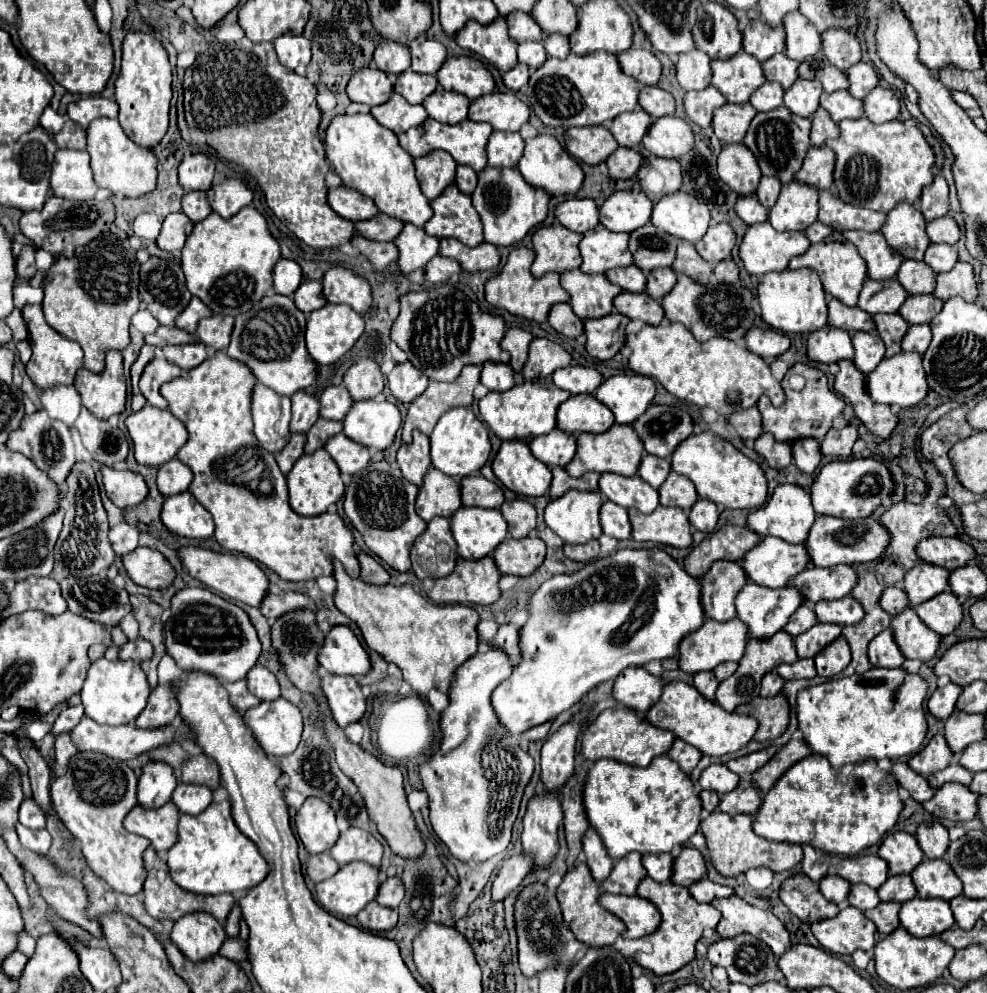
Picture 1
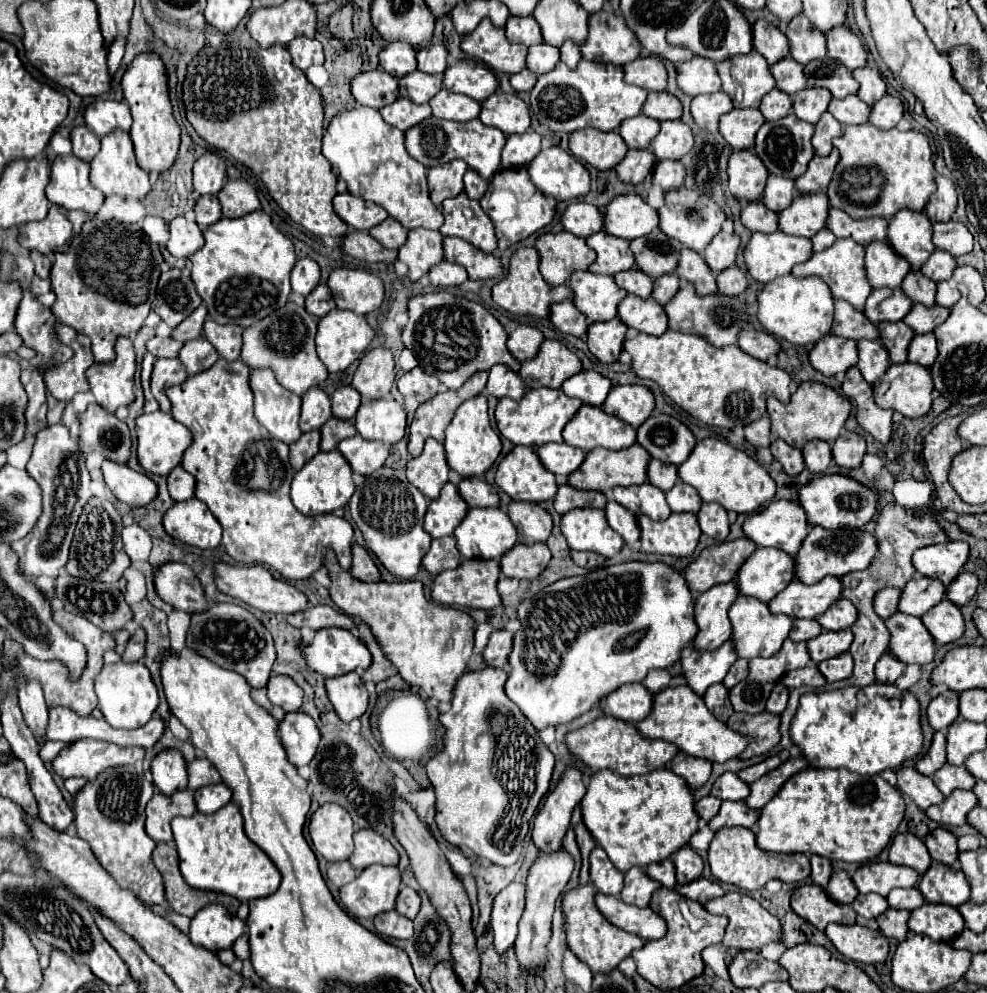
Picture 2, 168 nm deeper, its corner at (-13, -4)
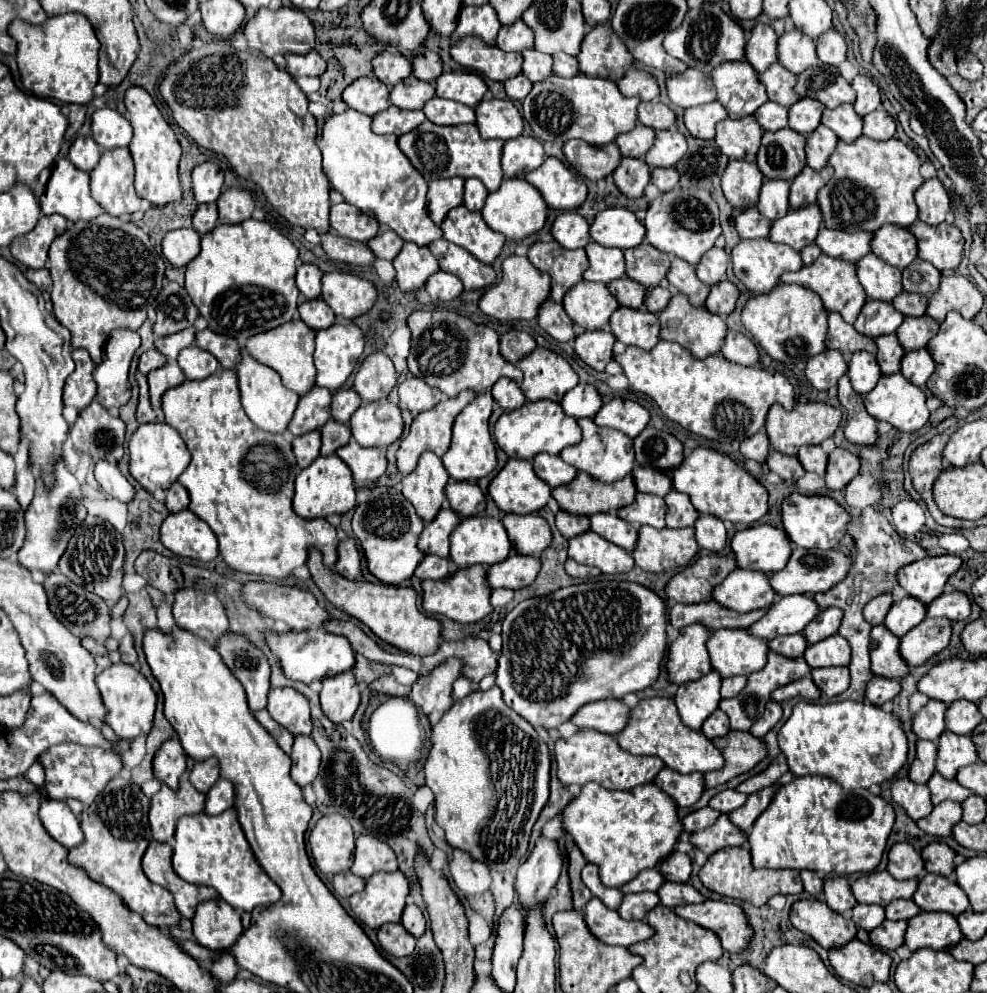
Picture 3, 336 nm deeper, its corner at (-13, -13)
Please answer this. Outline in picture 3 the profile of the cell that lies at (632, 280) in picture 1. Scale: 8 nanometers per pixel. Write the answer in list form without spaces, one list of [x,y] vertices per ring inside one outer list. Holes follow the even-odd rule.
[[[623,277],[623,279],[611,281],[607,287],[609,287],[609,291],[617,297],[617,301],[619,301],[621,305],[625,305],[625,307],[641,309],[643,303],[645,303],[647,289],[645,289],[639,281],[631,281],[629,277]]]

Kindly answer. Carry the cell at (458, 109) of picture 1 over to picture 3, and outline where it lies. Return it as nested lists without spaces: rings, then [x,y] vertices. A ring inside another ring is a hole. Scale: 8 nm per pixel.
[[[433,97],[423,107],[427,119],[437,125],[461,125],[475,123],[475,109],[463,103],[455,103],[449,99]]]

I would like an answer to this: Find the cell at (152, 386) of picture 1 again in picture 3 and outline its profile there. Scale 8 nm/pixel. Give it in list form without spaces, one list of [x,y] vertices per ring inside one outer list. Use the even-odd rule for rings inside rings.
[[[173,361],[173,363],[167,363],[163,365],[161,369],[155,369],[147,375],[149,379],[149,391],[151,391],[151,405],[157,413],[157,417],[161,419],[161,397],[167,389],[171,387],[177,387],[185,381],[185,375],[181,371],[181,367]]]

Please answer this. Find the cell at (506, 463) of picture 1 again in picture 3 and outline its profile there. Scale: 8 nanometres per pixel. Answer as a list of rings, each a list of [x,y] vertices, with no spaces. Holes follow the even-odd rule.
[[[509,459],[489,485],[489,495],[505,513],[535,513],[551,499],[551,487],[541,481],[531,461]]]

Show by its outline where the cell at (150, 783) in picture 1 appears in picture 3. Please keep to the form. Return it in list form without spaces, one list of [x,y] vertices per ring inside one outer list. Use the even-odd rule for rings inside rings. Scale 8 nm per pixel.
[[[169,739],[165,741],[165,745],[155,753],[153,759],[153,775],[169,785],[173,791],[177,791],[179,787],[179,779],[187,769],[187,755],[179,743],[179,739]]]

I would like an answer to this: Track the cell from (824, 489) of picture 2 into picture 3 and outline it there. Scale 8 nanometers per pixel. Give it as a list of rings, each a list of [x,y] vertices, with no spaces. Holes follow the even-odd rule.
[[[791,493],[783,499],[783,527],[791,539],[791,543],[805,549],[833,549],[847,535],[847,525],[851,523],[851,515],[829,495],[803,495]]]

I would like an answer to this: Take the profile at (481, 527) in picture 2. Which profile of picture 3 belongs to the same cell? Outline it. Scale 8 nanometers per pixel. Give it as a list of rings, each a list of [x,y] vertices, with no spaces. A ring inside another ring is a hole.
[[[467,517],[451,533],[451,559],[459,569],[471,565],[491,567],[509,557],[513,545],[499,519]]]

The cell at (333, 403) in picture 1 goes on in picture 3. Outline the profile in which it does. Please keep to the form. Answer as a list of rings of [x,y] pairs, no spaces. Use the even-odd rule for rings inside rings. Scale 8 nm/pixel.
[[[341,389],[333,395],[331,417],[339,423],[349,423],[351,415],[361,407],[361,397],[353,389]]]

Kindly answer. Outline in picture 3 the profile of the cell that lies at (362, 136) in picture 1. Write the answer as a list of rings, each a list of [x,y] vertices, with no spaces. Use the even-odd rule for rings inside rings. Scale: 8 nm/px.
[[[347,109],[325,121],[319,149],[323,153],[323,171],[327,179],[347,203],[373,215],[381,225],[387,225],[405,241],[429,245],[443,237],[441,227],[435,225],[427,213],[427,183],[397,147],[397,135],[373,133],[371,117]]]

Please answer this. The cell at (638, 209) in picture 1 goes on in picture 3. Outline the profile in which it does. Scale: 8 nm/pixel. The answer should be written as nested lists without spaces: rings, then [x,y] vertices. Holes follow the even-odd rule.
[[[611,207],[601,211],[591,223],[591,239],[603,247],[631,249],[645,237],[643,223],[633,211],[623,207]]]

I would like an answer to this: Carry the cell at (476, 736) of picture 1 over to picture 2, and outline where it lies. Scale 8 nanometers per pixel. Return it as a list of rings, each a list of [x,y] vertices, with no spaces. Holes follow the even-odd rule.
[[[483,668],[483,670],[477,670],[477,672],[469,672],[469,674],[463,674],[459,680],[457,680],[457,686],[453,690],[453,702],[451,702],[451,710],[445,712],[445,714],[439,714],[439,722],[441,726],[445,728],[445,736],[443,736],[443,750],[437,752],[425,766],[427,770],[427,776],[433,784],[433,790],[435,790],[435,796],[437,796],[437,814],[435,814],[435,820],[437,820],[437,826],[443,834],[443,838],[451,844],[455,844],[457,848],[469,848],[475,856],[479,858],[487,858],[491,860],[493,864],[499,864],[499,866],[511,866],[517,862],[517,858],[521,856],[521,850],[523,850],[523,842],[525,842],[525,836],[527,836],[527,830],[529,830],[529,820],[533,818],[537,806],[539,806],[539,800],[545,796],[545,792],[549,790],[549,780],[551,780],[551,772],[553,772],[553,764],[555,764],[555,758],[551,754],[551,750],[543,744],[543,740],[539,738],[539,732],[535,730],[535,726],[531,722],[527,722],[527,718],[523,716],[523,712],[507,698],[505,690],[503,690],[503,684],[507,680],[507,672],[505,670],[499,670],[499,668]]]

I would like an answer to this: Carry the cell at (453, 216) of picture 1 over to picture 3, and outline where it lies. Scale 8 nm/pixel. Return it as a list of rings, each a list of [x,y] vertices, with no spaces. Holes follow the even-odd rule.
[[[465,205],[451,209],[441,229],[447,241],[465,247],[483,263],[493,263],[505,243],[501,241],[501,233],[493,233],[493,229],[485,225],[479,211],[469,211]]]

